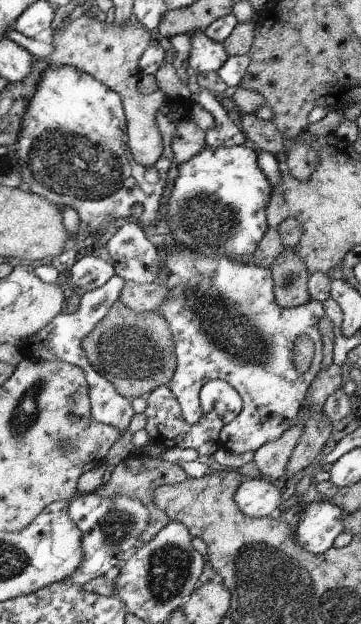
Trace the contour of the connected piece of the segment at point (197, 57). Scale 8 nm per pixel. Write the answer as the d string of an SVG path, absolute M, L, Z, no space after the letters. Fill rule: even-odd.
M195 28L189 33L190 51L186 67L192 75L219 72L230 57L221 43L209 39L203 30Z

